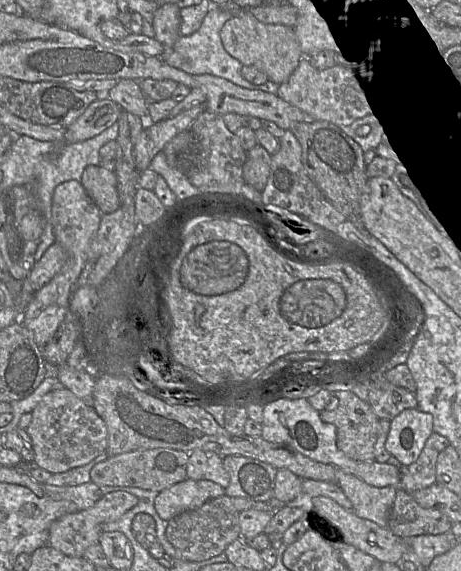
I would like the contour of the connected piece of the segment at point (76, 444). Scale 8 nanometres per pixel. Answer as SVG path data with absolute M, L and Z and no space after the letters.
M64 387L52 389L32 411L32 420L26 428L34 449L32 465L52 474L66 472L88 464L103 451L108 443L105 421L92 406L88 406L72 390Z

